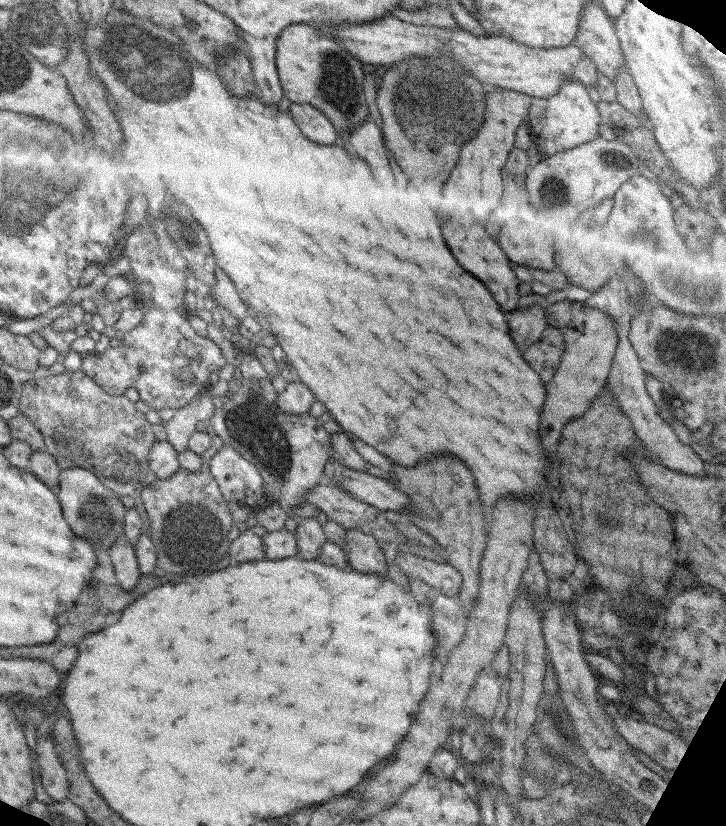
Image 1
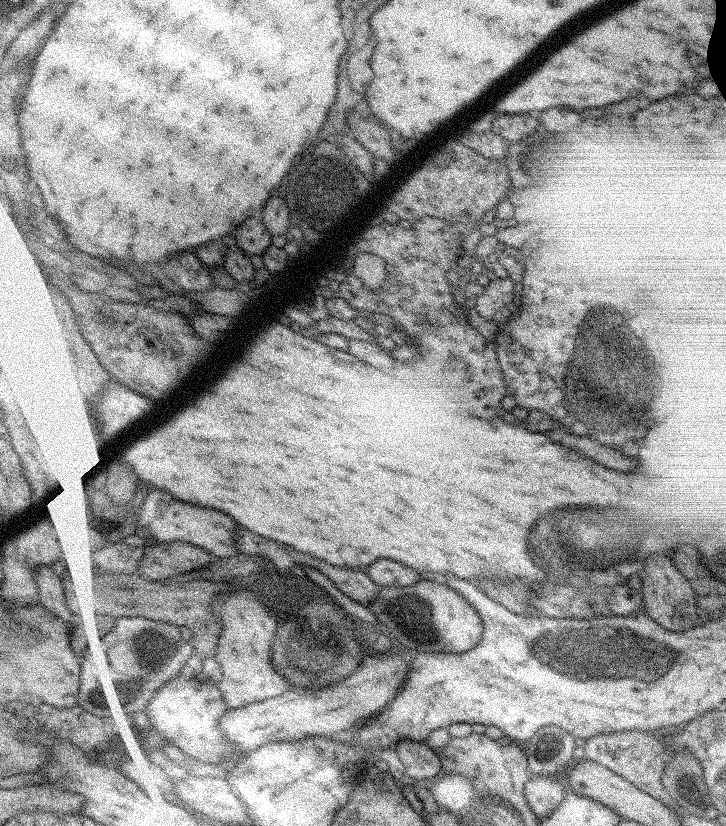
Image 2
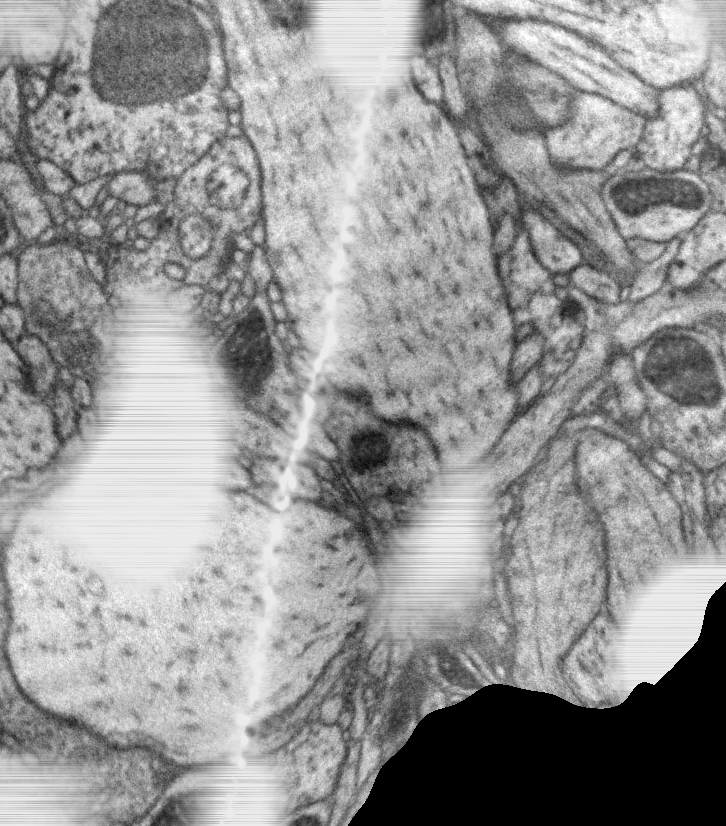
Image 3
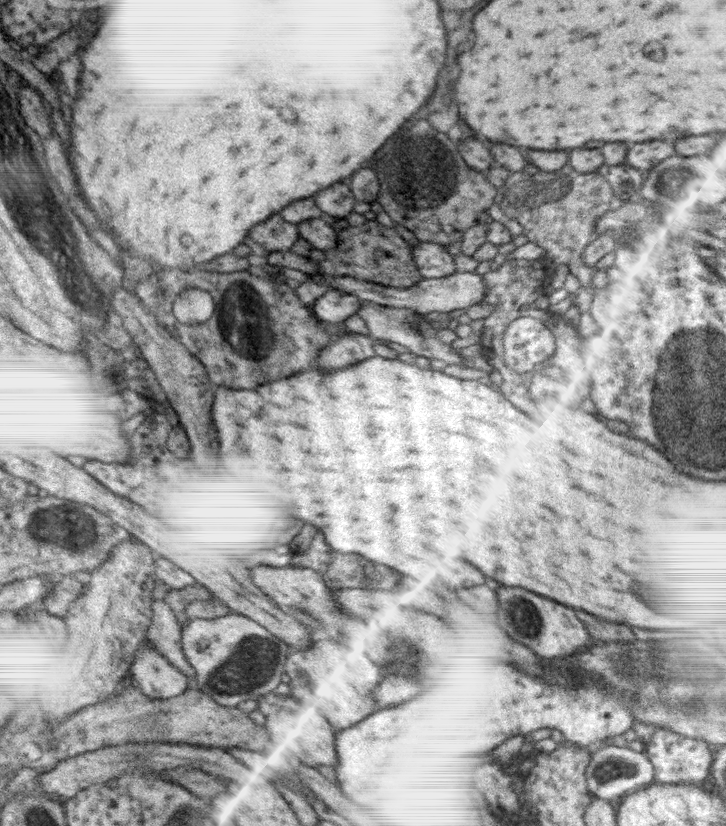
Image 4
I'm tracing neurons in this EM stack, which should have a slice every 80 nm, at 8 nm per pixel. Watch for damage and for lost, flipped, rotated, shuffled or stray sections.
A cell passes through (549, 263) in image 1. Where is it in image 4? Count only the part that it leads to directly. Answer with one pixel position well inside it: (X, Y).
(430, 645)

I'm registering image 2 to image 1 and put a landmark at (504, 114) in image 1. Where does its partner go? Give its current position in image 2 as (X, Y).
(245, 678)

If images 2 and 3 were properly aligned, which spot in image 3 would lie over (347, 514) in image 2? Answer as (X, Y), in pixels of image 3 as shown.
(407, 152)

